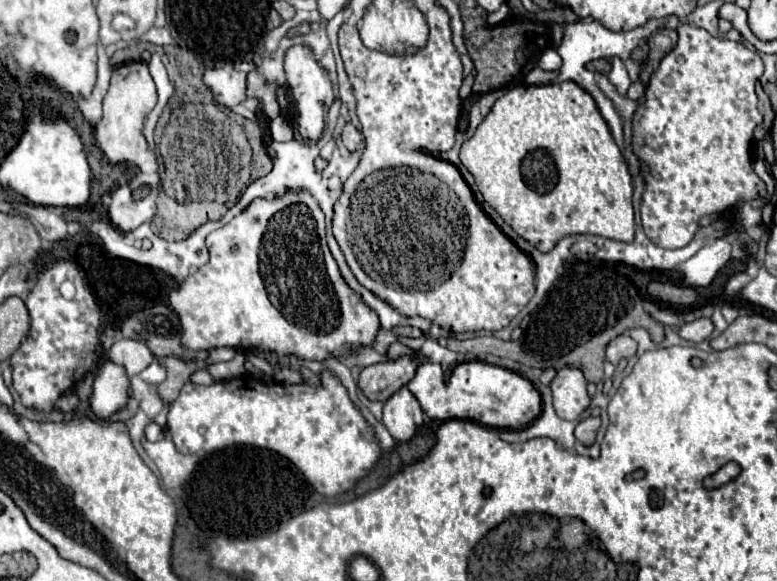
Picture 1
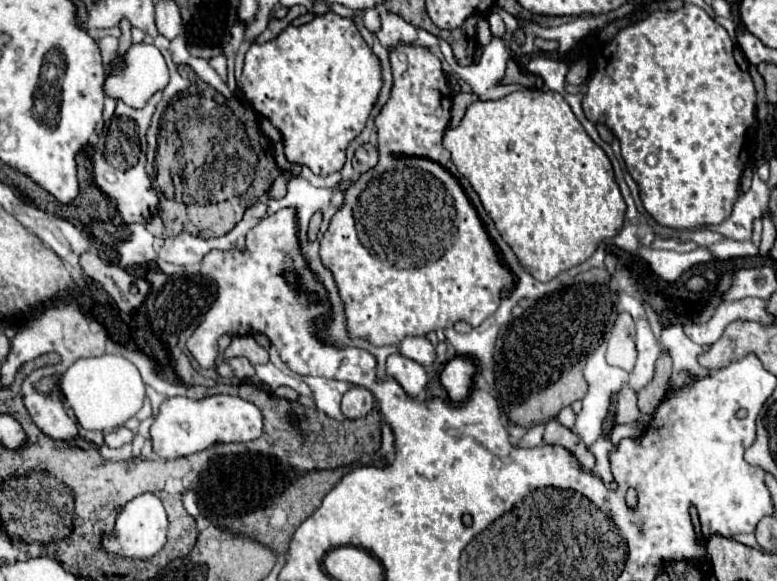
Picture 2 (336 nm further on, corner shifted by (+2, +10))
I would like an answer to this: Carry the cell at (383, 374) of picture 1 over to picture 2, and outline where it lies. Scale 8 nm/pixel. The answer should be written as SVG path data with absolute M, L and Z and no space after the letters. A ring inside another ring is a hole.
M350 387L342 397L342 413L348 419L360 419L374 407L374 395L366 387Z

